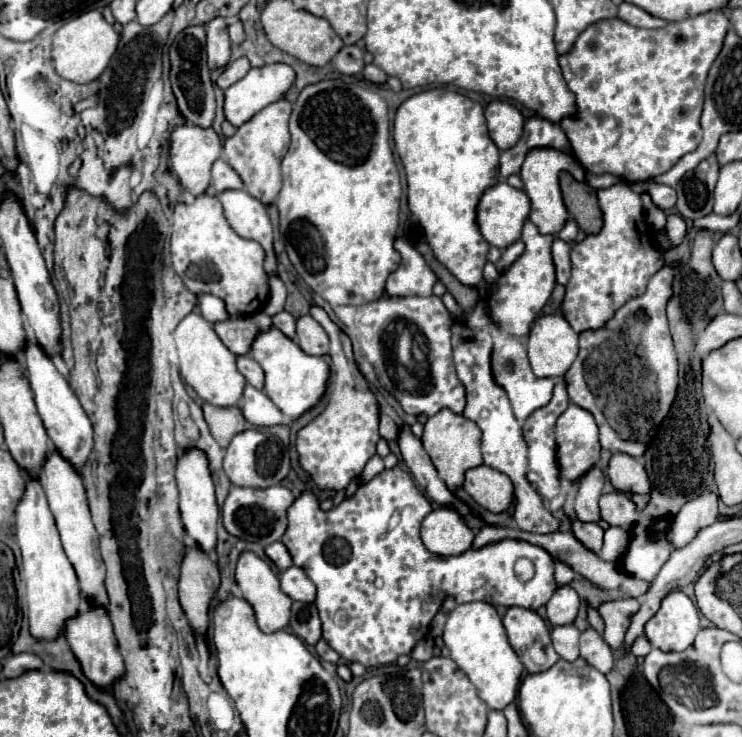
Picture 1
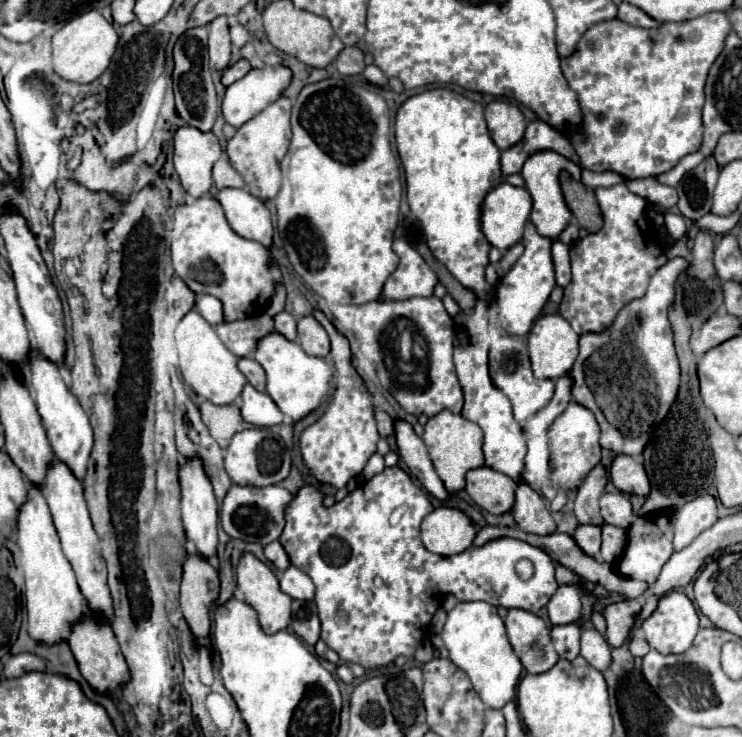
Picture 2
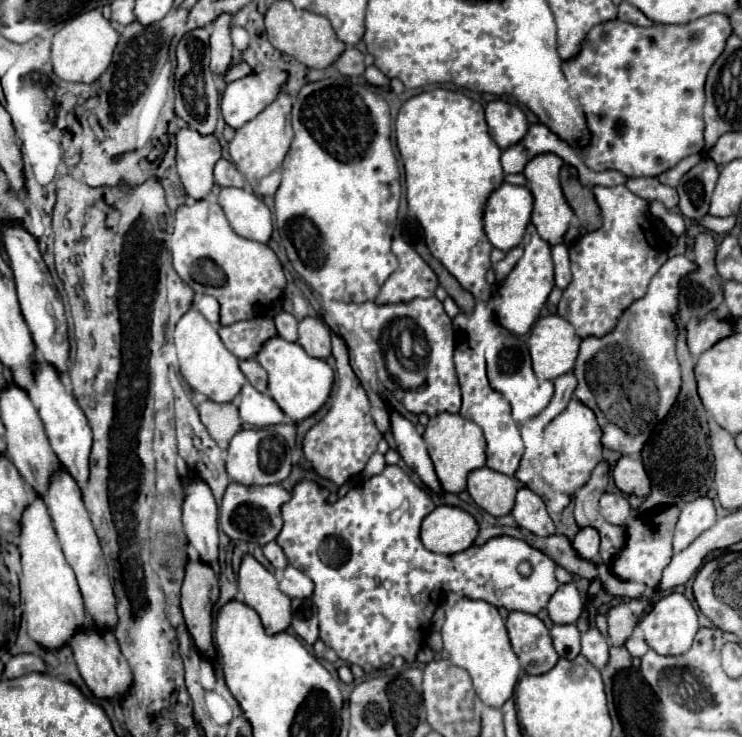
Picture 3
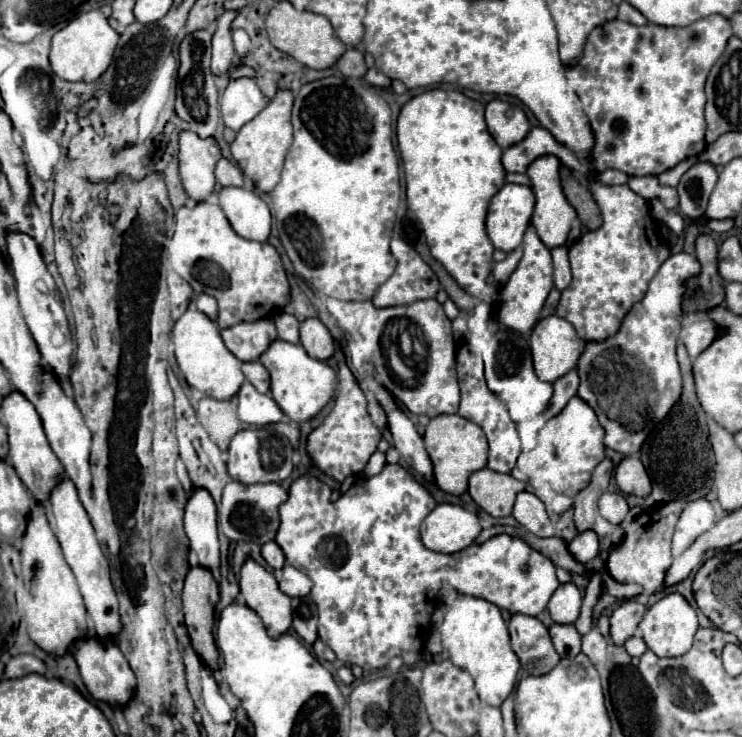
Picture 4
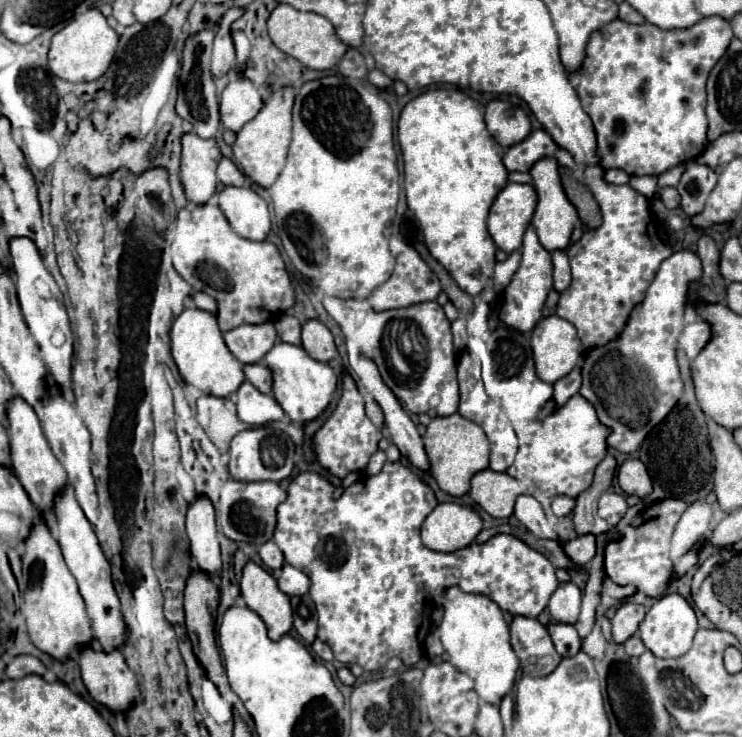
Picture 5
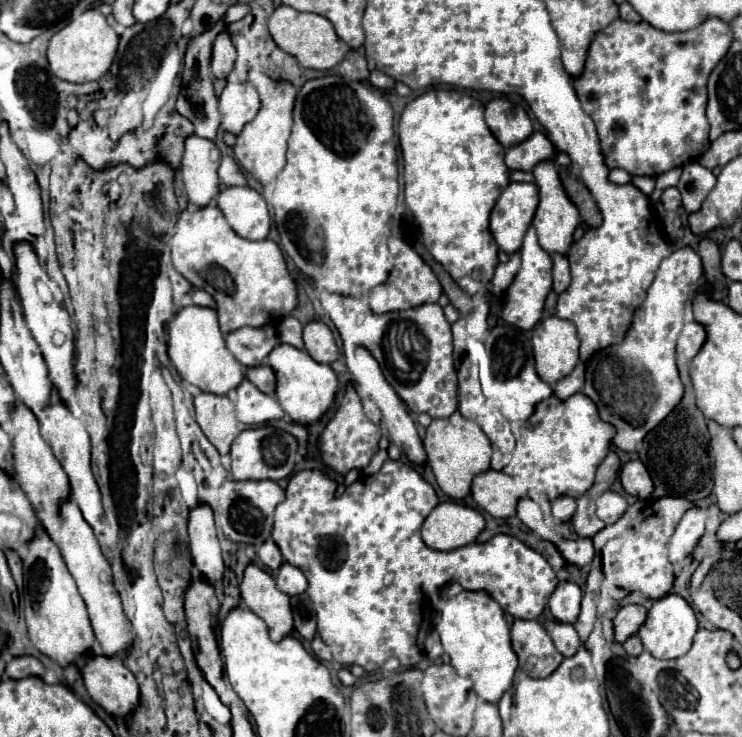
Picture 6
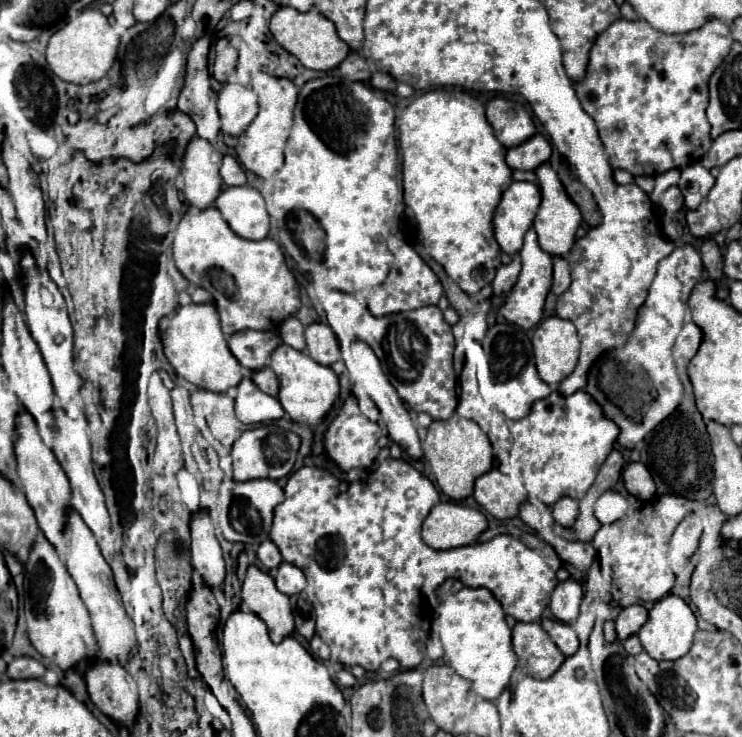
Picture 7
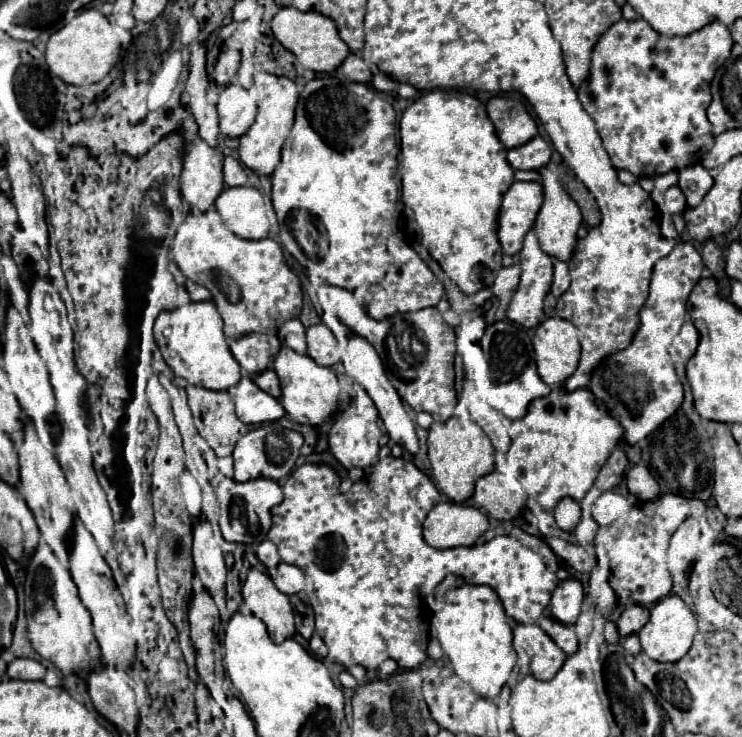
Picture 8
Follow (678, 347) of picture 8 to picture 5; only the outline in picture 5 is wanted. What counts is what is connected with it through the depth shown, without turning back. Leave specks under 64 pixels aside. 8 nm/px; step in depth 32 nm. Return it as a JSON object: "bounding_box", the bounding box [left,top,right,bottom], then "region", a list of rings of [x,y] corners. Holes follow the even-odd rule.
{"bounding_box":[678,320,712,360],"region":[[[698,320],[694,324],[684,326],[684,330],[680,332],[678,344],[686,352],[686,356],[694,360],[710,342],[710,338],[712,338],[712,326],[706,320]]]}

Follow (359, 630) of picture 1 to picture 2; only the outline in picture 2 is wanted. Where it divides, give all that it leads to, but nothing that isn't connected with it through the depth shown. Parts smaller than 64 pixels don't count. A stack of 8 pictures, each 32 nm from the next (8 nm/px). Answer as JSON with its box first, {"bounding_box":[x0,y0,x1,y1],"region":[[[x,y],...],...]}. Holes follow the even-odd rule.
{"bounding_box":[280,466,558,670],"region":[[[400,466],[386,468],[330,508],[322,506],[322,494],[312,486],[304,486],[290,502],[280,544],[286,548],[292,566],[302,568],[312,578],[316,586],[314,602],[318,606],[322,622],[322,640],[334,652],[338,652],[342,660],[362,664],[366,670],[370,670],[386,666],[398,656],[410,658],[420,640],[424,640],[424,636],[428,634],[430,620],[446,594],[454,594],[458,602],[482,600],[492,606],[504,606],[508,610],[522,608],[528,612],[538,612],[556,592],[558,582],[554,580],[552,558],[542,548],[536,548],[522,540],[498,538],[484,544],[482,548],[472,546],[462,554],[454,554],[448,558],[428,552],[420,540],[420,522],[432,510],[434,508],[430,498],[412,482],[412,478]],[[396,508],[404,508],[406,512],[402,514],[400,522],[390,522]],[[520,558],[528,558],[534,562],[536,570],[530,580],[520,580],[514,570]]]}

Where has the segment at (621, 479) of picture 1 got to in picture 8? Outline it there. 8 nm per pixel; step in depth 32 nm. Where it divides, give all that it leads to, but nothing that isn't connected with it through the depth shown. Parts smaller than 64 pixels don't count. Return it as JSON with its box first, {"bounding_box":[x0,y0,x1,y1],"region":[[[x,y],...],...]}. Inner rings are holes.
{"bounding_box":[626,464,656,500],"region":[[[634,464],[628,468],[626,472],[626,488],[630,494],[638,496],[640,500],[650,500],[656,496],[656,482],[654,478],[648,474],[648,470],[642,466],[642,464]]]}

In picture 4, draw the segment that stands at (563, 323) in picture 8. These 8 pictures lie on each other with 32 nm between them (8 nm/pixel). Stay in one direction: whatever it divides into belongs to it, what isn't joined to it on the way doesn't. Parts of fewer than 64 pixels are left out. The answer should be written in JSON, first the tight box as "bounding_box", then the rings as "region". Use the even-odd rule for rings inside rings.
{"bounding_box":[530,316,582,382],"region":[[[548,316],[536,322],[530,336],[534,372],[540,380],[554,382],[576,366],[582,340],[568,320]]]}

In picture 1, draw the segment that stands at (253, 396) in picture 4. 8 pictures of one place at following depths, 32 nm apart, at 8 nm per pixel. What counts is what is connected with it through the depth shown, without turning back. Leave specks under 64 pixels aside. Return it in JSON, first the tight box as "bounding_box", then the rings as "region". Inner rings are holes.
{"bounding_box":[242,384,284,426],"region":[[[250,384],[244,388],[242,412],[244,418],[254,426],[276,426],[284,422],[284,414],[278,410],[278,406],[262,390]]]}

